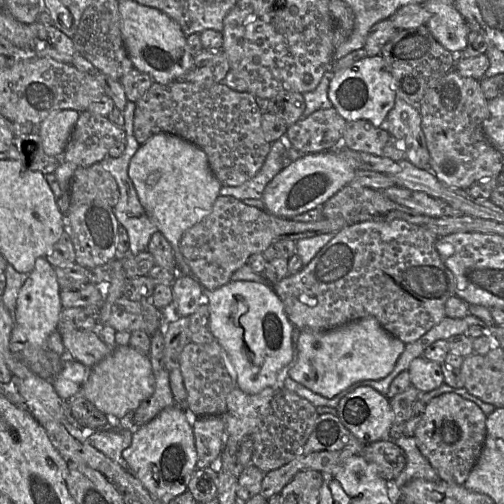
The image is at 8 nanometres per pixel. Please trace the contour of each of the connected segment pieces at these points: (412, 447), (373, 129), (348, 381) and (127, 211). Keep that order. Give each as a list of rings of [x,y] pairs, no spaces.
[[[401,436],[393,439],[393,441],[407,456],[404,470],[394,480],[397,487],[402,488],[415,479],[424,479],[430,482],[438,482],[440,480],[437,472],[420,452],[414,437]]]
[[[356,120],[346,124],[343,145],[354,151],[383,156],[389,138],[390,134],[385,129],[366,120]]]
[[[365,317],[340,327],[323,331],[301,331],[297,341],[297,357],[289,363],[288,377],[327,399],[365,380],[380,380],[394,369],[405,349],[374,317]]]
[[[128,100],[125,108],[122,111],[124,118],[123,128],[125,130],[125,149],[123,153],[121,154],[121,156],[117,158],[106,156],[100,163],[103,166],[103,168],[107,170],[115,179],[115,182],[119,190],[119,200],[112,209],[113,214],[117,219],[118,223],[122,227],[124,227],[125,230],[127,231],[129,238],[129,252],[132,255],[137,255],[143,251],[147,251],[147,247],[151,236],[158,230],[156,226],[152,223],[145,209],[140,203],[134,185],[128,176],[129,162],[140,146],[133,132],[134,110],[135,102]]]

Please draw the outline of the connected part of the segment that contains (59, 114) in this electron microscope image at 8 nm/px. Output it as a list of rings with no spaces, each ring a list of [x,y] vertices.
[[[73,109],[58,110],[40,123],[39,137],[47,155],[62,157],[79,114]]]

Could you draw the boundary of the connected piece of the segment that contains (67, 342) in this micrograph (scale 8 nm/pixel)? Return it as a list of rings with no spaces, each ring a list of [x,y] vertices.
[[[57,328],[57,331],[66,349],[66,357],[82,363],[89,369],[109,356],[114,348],[102,342],[92,331],[62,328]]]

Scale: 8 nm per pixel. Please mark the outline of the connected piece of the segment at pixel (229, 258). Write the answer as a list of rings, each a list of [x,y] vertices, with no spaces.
[[[220,195],[210,214],[184,233],[180,250],[197,281],[204,289],[212,291],[229,283],[233,273],[244,266],[251,255],[262,253],[276,241],[298,241],[318,234],[337,233],[348,225],[343,219],[316,222],[284,219],[247,206],[232,196]]]

